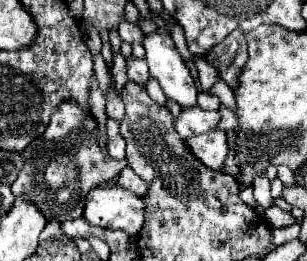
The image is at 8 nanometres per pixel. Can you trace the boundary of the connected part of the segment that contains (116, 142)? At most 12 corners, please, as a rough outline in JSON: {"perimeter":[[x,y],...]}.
{"perimeter":[[108,118],[108,154],[116,160],[126,156],[120,122]]}

